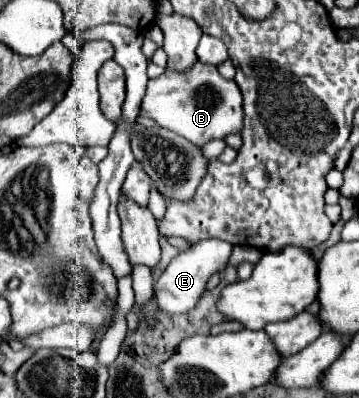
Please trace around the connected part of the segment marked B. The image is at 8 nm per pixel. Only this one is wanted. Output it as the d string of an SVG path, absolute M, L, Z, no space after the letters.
M199 63L185 73L165 71L161 77L147 81L147 93L141 101L139 115L155 119L161 127L175 131L195 145L205 145L211 139L225 139L229 133L239 133L243 127L243 95L235 81L219 75L215 65Z

